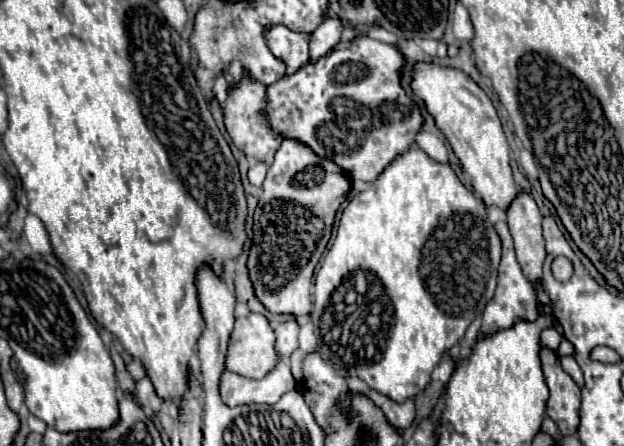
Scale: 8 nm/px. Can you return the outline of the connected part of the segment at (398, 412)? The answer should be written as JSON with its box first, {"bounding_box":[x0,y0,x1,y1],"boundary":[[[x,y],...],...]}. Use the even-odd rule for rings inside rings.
{"bounding_box":[364,390,416,430],"boundary":[[[364,390],[364,394],[368,394],[384,410],[384,414],[390,420],[392,426],[396,426],[398,430],[408,430],[410,428],[414,416],[416,416],[412,398],[408,398],[404,402],[394,402],[388,396],[384,396],[384,394],[376,392],[376,390]]]}

